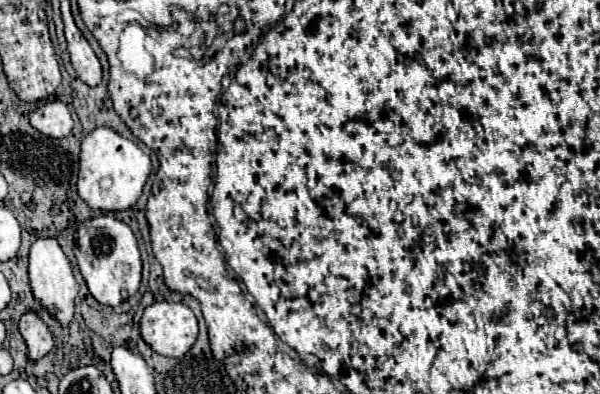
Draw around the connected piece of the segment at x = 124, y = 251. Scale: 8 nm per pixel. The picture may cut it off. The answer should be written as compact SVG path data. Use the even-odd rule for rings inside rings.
M113 214L95 216L77 230L75 258L79 270L87 282L89 292L99 304L119 306L123 300L133 296L141 284L141 254L133 230Z

